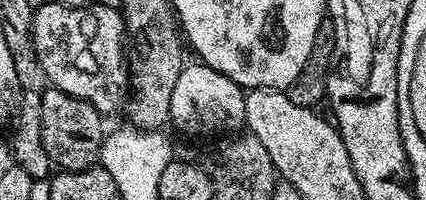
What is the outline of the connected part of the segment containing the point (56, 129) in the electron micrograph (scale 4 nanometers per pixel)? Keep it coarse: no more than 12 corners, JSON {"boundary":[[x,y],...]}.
{"boundary":[[45,89],[42,145],[53,167],[100,161],[105,115]]}

